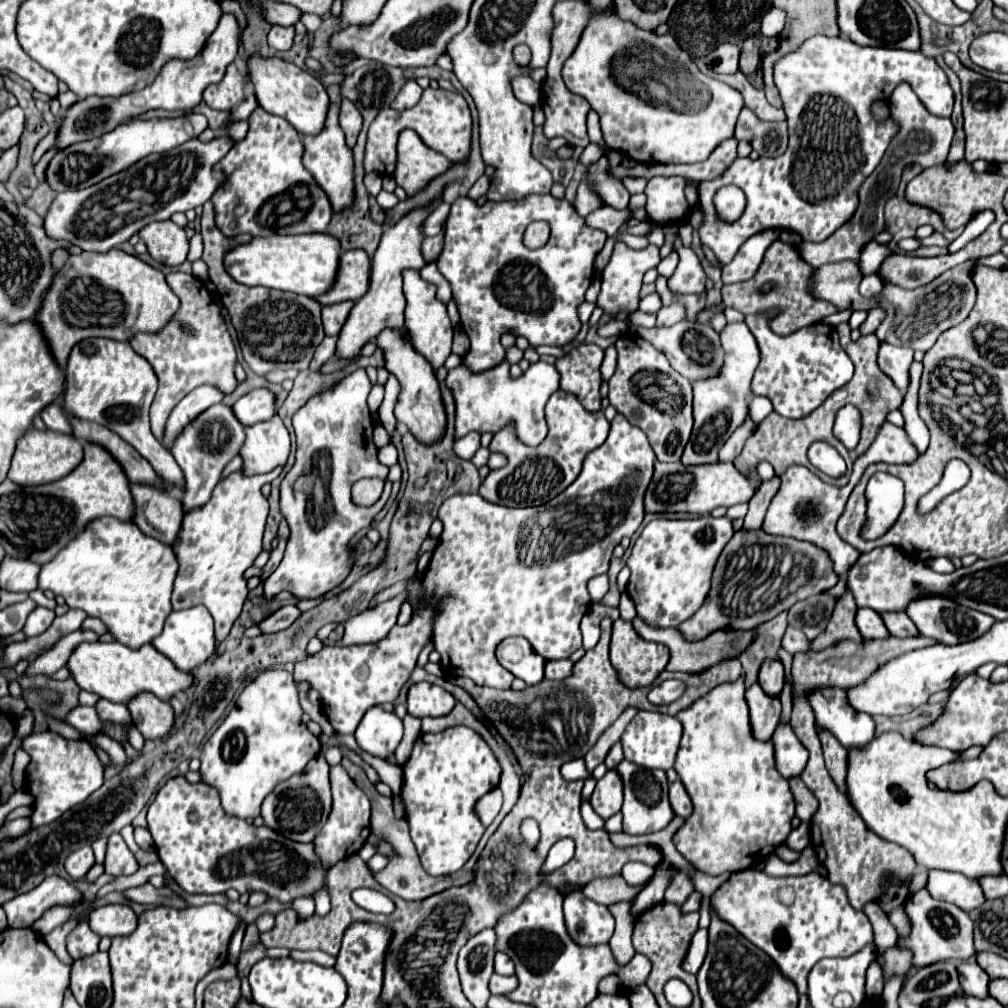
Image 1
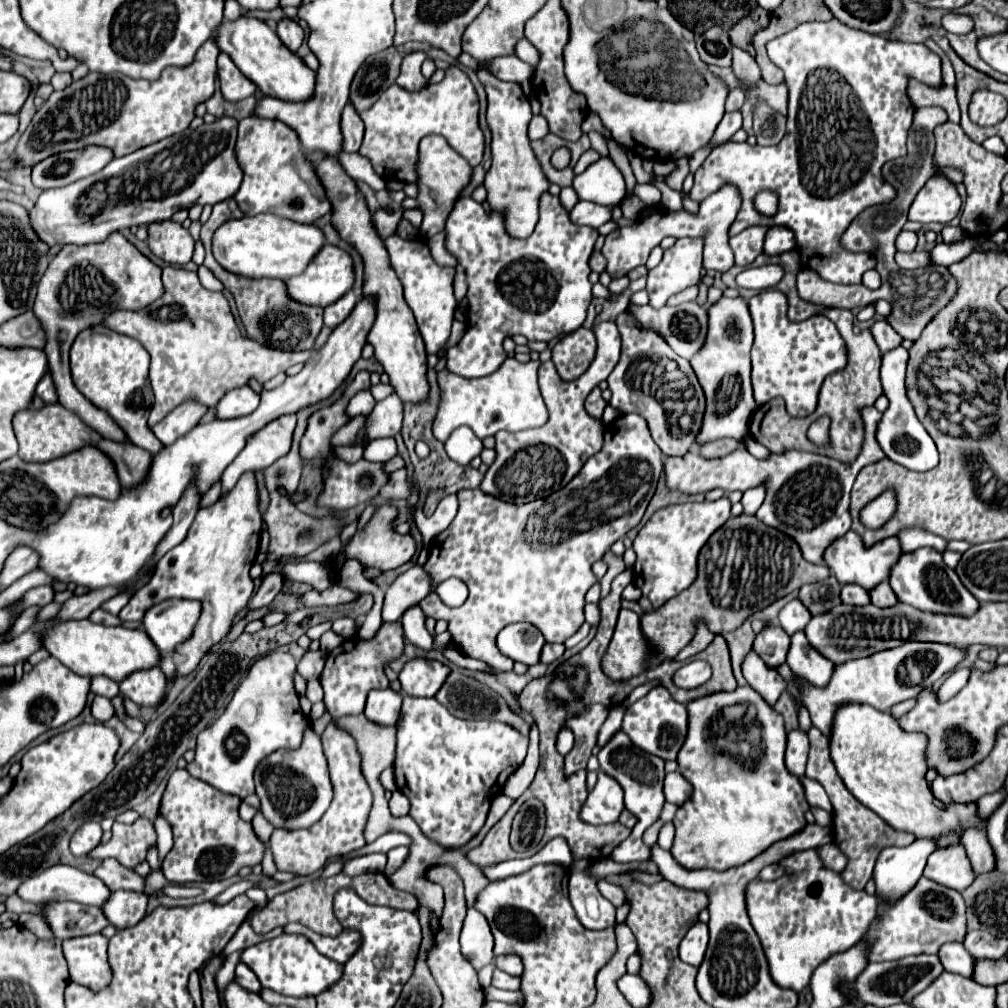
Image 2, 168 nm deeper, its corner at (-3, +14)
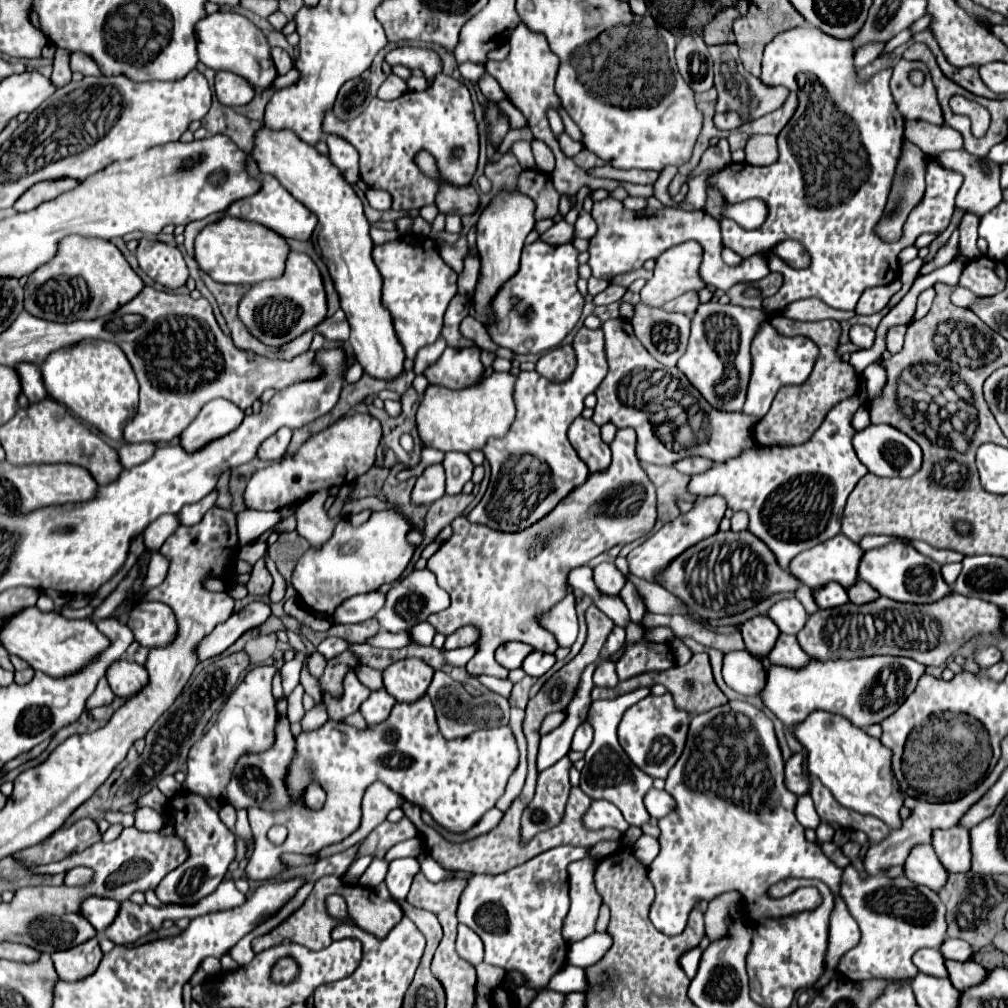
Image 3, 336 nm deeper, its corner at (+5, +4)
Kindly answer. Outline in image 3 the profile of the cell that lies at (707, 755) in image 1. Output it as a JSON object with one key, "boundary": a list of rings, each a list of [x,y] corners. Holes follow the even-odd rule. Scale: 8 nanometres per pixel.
{"boundary":[[[739,700],[727,702],[725,706],[713,708],[705,714],[693,716],[685,750],[679,762],[671,768],[665,780],[665,786],[667,786],[665,790],[675,798],[677,806],[673,814],[667,814],[657,824],[661,830],[659,834],[661,850],[649,866],[649,880],[653,882],[655,894],[657,894],[649,910],[649,918],[653,926],[667,936],[677,936],[685,930],[689,912],[701,900],[711,902],[713,898],[729,890],[737,890],[741,894],[741,902],[743,902],[741,910],[743,910],[743,916],[749,916],[747,918],[749,922],[745,922],[749,926],[757,926],[761,918],[785,918],[797,912],[811,911],[822,901],[815,887],[799,888],[781,899],[769,898],[767,890],[771,884],[777,884],[779,880],[785,880],[785,878],[817,878],[829,884],[835,896],[835,908],[829,920],[829,946],[825,952],[825,966],[831,972],[835,972],[837,958],[841,958],[845,950],[851,950],[859,942],[861,934],[857,930],[857,922],[853,922],[839,894],[843,868],[833,866],[833,862],[829,862],[829,858],[821,854],[821,848],[805,838],[803,834],[805,828],[795,818],[797,796],[789,792],[785,786],[783,758],[777,746],[771,720],[755,706],[747,702],[739,702]]]}

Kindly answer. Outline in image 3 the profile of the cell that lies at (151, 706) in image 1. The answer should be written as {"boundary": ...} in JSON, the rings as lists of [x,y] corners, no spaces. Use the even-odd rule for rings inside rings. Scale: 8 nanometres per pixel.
{"boundary":[[[117,660],[107,668],[107,680],[115,696],[129,698],[129,694],[135,694],[141,686],[145,686],[147,670],[145,666],[129,660]]]}

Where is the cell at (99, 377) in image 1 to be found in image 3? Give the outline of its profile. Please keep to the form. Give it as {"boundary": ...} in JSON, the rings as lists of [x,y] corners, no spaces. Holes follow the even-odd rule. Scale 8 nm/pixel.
{"boundary":[[[83,340],[73,346],[59,348],[45,358],[41,374],[45,390],[53,400],[63,402],[69,410],[99,428],[105,436],[121,440],[125,422],[129,422],[129,418],[137,412],[139,384],[129,360],[117,344],[105,340]]]}

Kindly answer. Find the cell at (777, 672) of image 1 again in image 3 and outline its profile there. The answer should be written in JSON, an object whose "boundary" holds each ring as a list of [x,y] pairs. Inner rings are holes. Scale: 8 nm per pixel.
{"boundary":[[[755,616],[741,626],[741,634],[747,650],[753,656],[765,656],[773,648],[773,642],[779,636],[779,628],[769,616]]]}

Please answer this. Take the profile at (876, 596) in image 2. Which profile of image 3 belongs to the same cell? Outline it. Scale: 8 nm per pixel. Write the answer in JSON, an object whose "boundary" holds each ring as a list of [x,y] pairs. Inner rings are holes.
{"boundary":[[[857,580],[853,586],[849,586],[847,588],[847,594],[849,594],[849,600],[851,602],[857,602],[857,604],[871,602],[873,598],[879,598],[877,590],[873,590],[865,580]]]}

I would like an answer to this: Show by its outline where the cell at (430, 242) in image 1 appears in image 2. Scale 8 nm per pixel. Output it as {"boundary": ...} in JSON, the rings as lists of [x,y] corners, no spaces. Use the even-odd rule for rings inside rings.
{"boundary":[[[425,136],[419,142],[419,160],[417,160],[417,202],[421,212],[425,214],[421,224],[421,234],[431,238],[443,232],[445,220],[453,208],[453,200],[457,200],[461,188],[471,178],[471,166],[447,144],[443,136]]]}

